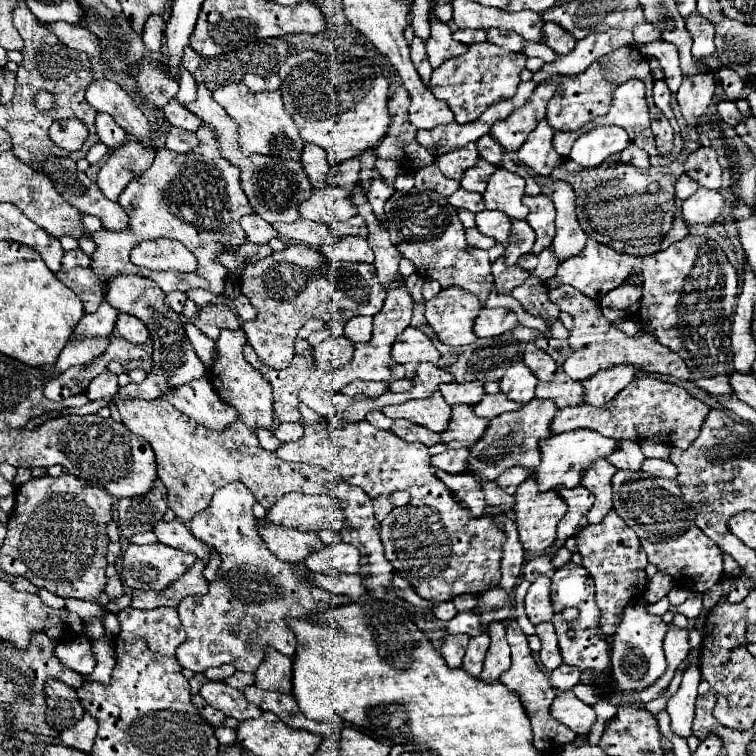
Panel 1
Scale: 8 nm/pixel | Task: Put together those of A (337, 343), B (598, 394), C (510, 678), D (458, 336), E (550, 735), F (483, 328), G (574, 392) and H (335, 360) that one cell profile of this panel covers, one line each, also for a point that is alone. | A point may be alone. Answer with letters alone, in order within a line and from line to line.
A H
B
C E
D
F
G

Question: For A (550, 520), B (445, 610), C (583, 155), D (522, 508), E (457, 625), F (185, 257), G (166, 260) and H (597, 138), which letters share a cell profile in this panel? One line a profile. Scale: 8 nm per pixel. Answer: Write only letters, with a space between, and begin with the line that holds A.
A D
B
C H
E
F G

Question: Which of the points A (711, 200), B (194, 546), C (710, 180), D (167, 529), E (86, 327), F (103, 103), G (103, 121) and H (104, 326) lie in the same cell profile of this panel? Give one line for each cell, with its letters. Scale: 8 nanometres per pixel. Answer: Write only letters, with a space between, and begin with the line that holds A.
A
B D
C
E H
F
G

